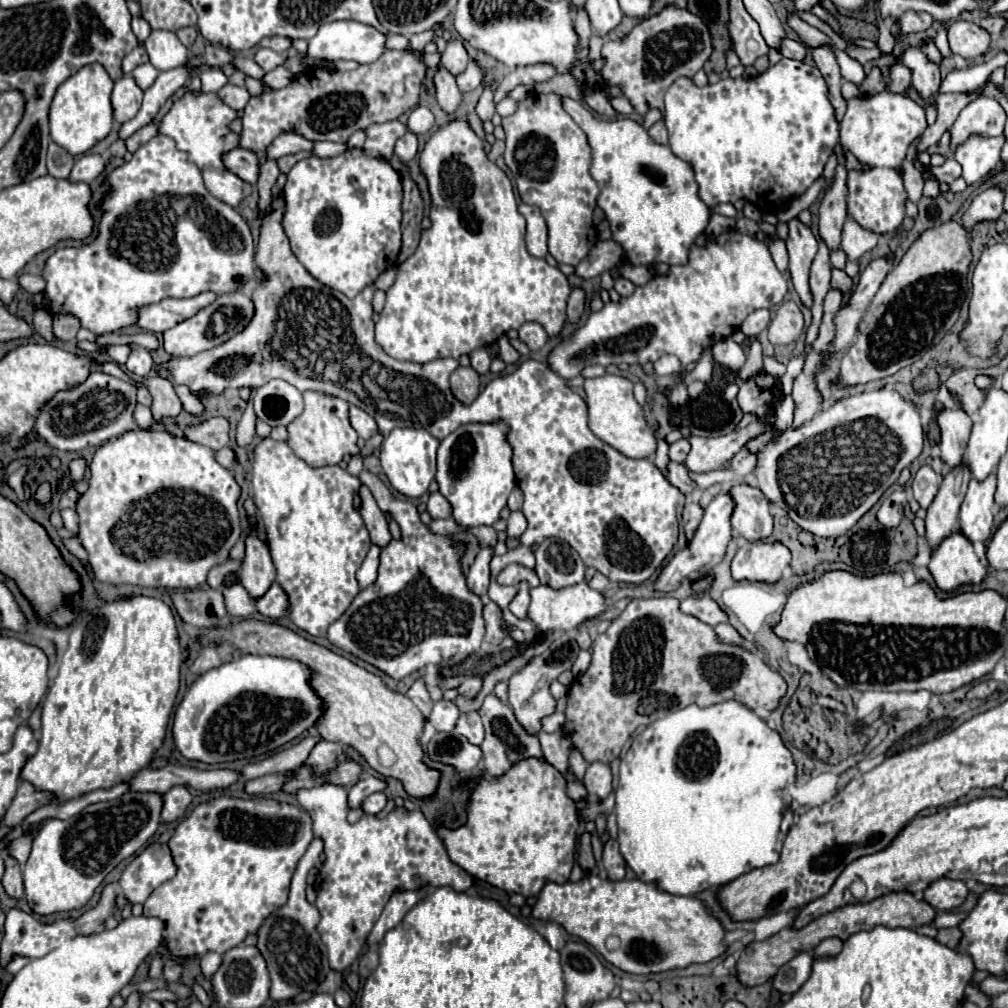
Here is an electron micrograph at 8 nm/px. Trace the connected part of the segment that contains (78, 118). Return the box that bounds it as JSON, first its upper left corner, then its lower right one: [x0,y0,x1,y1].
[50,63,114,155]

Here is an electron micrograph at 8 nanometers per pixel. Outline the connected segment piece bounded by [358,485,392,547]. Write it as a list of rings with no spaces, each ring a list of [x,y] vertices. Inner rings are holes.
[[[360,485],[358,495],[360,495],[360,515],[370,531],[370,539],[372,539],[372,543],[384,547],[392,539],[390,531],[388,531],[388,523],[384,519],[384,513],[376,505],[376,501],[366,485]]]

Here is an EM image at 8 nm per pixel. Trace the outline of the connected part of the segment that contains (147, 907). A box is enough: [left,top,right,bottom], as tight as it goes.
[144,797,312,959]

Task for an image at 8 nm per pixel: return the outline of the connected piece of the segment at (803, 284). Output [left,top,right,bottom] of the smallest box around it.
[786,219,818,307]

